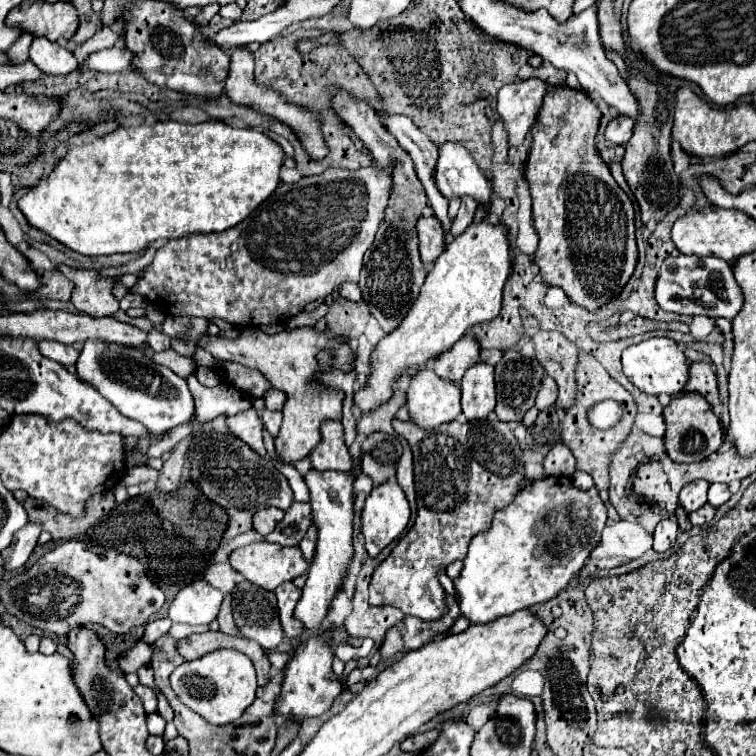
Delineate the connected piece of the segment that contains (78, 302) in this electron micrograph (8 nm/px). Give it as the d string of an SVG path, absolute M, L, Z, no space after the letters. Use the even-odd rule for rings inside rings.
M57 264L71 282L75 282L73 292L73 306L79 306L79 312L85 316L109 316L119 310L119 302L113 298L111 288L115 280L99 278L95 270L77 270L67 264ZM107 296L107 300L105 300Z

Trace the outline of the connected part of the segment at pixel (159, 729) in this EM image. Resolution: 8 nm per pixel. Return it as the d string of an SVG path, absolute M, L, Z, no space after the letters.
M153 712L153 714L147 714L147 728L149 728L149 734L163 734L165 730L165 720L161 718L159 712Z

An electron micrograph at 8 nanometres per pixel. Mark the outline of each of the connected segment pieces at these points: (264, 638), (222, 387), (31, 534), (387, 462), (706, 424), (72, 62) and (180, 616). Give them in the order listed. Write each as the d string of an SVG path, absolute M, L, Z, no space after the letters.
M247 580L233 588L233 618L243 638L255 640L263 650L277 648L283 640L277 598Z
M195 372L187 378L187 384L189 384L189 390L191 390L193 398L195 398L197 424L213 420L213 418L217 418L221 414L233 416L233 414L237 414L241 410L251 408L251 398L245 396L243 392L239 392L233 386L227 386L227 384L219 384L215 388L201 386Z
M31 520L25 524L25 528L15 532L11 546L1 552L1 556L5 558L5 570L7 572L19 570L29 560L33 548L37 546L39 534L41 534L41 524L31 522Z
M375 432L365 438L361 444L361 472L367 474L373 484L383 484L385 480L395 478L397 462L401 458L401 444L397 438Z
M685 392L681 396L675 396L669 402L669 406L665 406L663 418L667 424L667 432L665 432L663 440L665 440L667 454L673 462L681 462L681 464L703 462L713 452L717 452L723 442L723 426L721 426L719 418L713 414L709 402L701 394Z
M47 38L33 40L29 58L37 68L41 68L41 72L51 76L65 76L79 68L77 58L71 52L67 52L67 48L63 48L57 42L49 42Z
M197 580L185 586L169 608L171 622L185 624L209 624L217 618L223 602L223 592L213 588L207 580Z

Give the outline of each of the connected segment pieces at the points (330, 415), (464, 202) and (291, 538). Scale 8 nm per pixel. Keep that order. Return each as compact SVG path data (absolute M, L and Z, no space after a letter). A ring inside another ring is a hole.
M251 326L245 328L237 340L207 336L199 346L209 350L215 358L239 362L247 368L257 368L271 382L273 388L283 390L287 394L287 402L283 406L283 424L279 436L275 438L277 454L285 462L297 462L309 456L309 452L321 442L321 424L325 420L341 420L345 392L333 386L323 386L315 382L315 378L321 372L341 370L347 374L353 370L355 350L345 342L343 336L329 334L327 330L319 332L315 328L295 328L295 330L283 330L273 336L267 336L259 328ZM319 352L329 352L329 356L333 358L331 368L323 368L319 364L317 360Z
M463 196L463 198L461 198L459 214L457 214L457 218L453 220L453 226L451 226L451 234L453 234L453 236L461 234L461 232L473 222L475 210L477 210L477 202L475 202L471 196Z
M293 502L285 512L285 518L277 524L277 528L265 536L269 542L277 542L281 546L299 546L311 522L311 504Z

